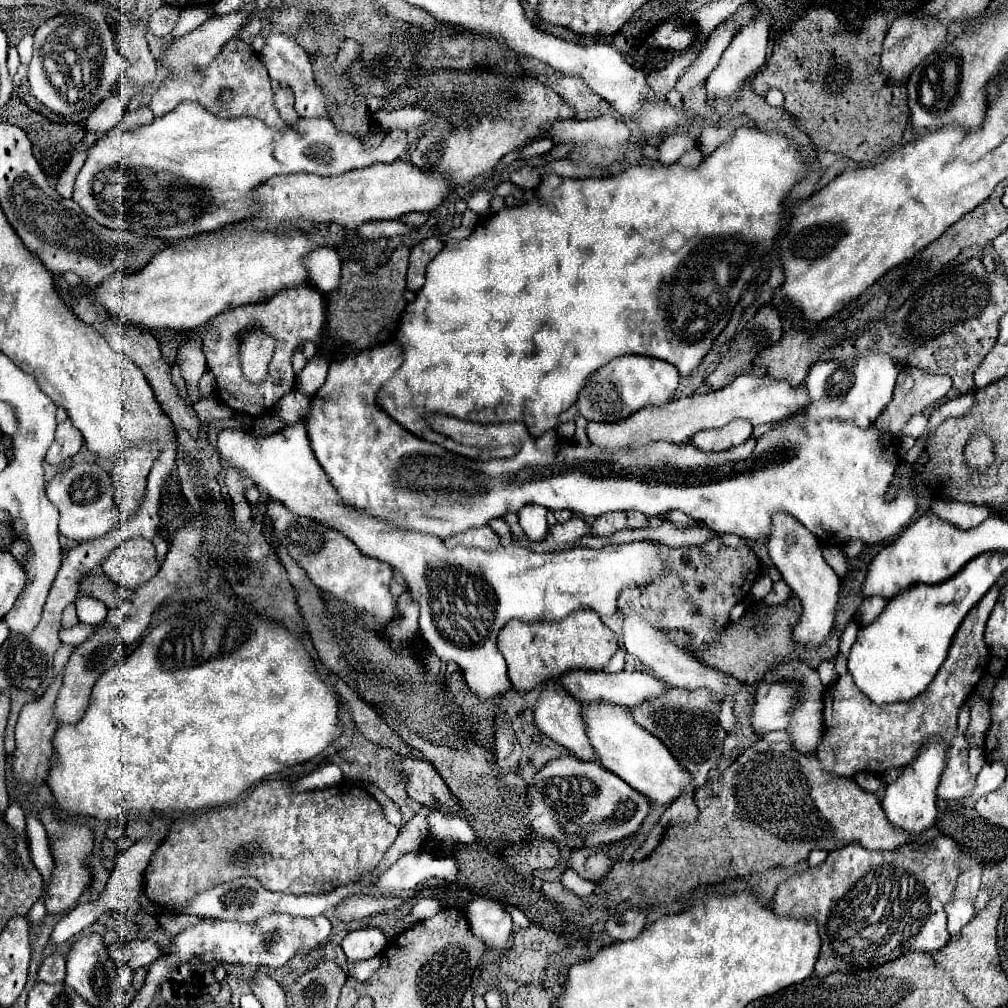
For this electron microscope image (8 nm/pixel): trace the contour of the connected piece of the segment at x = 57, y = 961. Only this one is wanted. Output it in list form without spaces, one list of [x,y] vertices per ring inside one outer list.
[[[53,952],[41,962],[37,970],[37,980],[45,984],[55,984],[63,982],[63,978],[65,978],[65,956]]]

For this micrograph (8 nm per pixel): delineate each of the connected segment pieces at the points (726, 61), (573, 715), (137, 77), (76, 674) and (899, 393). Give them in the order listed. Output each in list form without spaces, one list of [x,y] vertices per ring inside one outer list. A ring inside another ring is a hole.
[[[757,16],[755,20],[751,20],[747,26],[743,26],[735,38],[731,40],[731,44],[727,46],[727,50],[721,56],[721,62],[717,64],[717,68],[709,74],[707,82],[705,82],[705,90],[707,90],[707,100],[713,98],[729,98],[735,96],[741,86],[745,84],[747,78],[755,76],[761,66],[765,64],[765,56],[767,56],[767,40],[769,40],[769,18]]]
[[[549,682],[545,686],[545,692],[541,694],[533,714],[535,714],[535,724],[539,726],[539,730],[543,734],[547,734],[549,738],[553,738],[555,742],[559,742],[561,746],[565,746],[579,760],[597,760],[597,754],[593,752],[593,746],[589,744],[589,738],[585,732],[585,720],[581,716],[581,704],[575,698],[571,698],[563,690],[561,684],[559,684],[559,688],[555,686],[555,682]]]
[[[121,24],[121,54],[127,62],[127,74],[135,84],[147,88],[155,80],[155,58],[145,40],[145,26]]]
[[[101,624],[97,626],[97,632],[93,632],[93,636],[89,636],[89,640],[85,640],[85,644],[81,644],[81,648],[75,648],[73,656],[69,658],[63,686],[61,686],[57,704],[55,704],[55,716],[59,718],[59,726],[75,724],[77,720],[81,720],[81,716],[85,714],[89,696],[91,696],[91,688],[97,682],[97,678],[107,668],[117,664],[123,656],[127,656],[127,652],[129,652],[129,648],[125,644],[121,644],[117,628],[101,628]]]
[[[907,368],[899,372],[897,384],[895,384],[895,392],[893,392],[893,400],[889,402],[889,406],[885,408],[885,412],[875,420],[875,428],[877,432],[881,432],[885,436],[885,440],[889,438],[897,438],[903,430],[903,426],[907,424],[907,420],[919,412],[923,412],[927,406],[931,406],[933,402],[941,400],[947,392],[951,390],[951,380],[949,376],[939,376],[939,374],[927,374],[923,370],[917,368]]]

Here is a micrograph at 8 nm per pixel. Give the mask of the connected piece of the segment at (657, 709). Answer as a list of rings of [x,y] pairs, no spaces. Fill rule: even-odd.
[[[667,688],[653,704],[629,706],[629,714],[633,720],[643,726],[647,732],[657,736],[669,752],[677,758],[677,762],[693,774],[693,784],[703,786],[707,782],[709,770],[721,756],[725,730],[719,724],[721,702],[709,696],[709,690],[683,690],[683,688]]]

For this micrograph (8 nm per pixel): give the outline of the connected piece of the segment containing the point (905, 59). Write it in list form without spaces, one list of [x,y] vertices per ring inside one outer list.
[[[899,16],[883,42],[883,54],[881,54],[881,70],[883,74],[891,80],[891,82],[899,82],[909,78],[909,74],[913,72],[915,66],[919,66],[929,54],[933,54],[937,50],[937,46],[945,40],[947,36],[947,26],[943,26],[941,22],[927,26],[925,20],[921,18],[913,18],[913,16]]]

